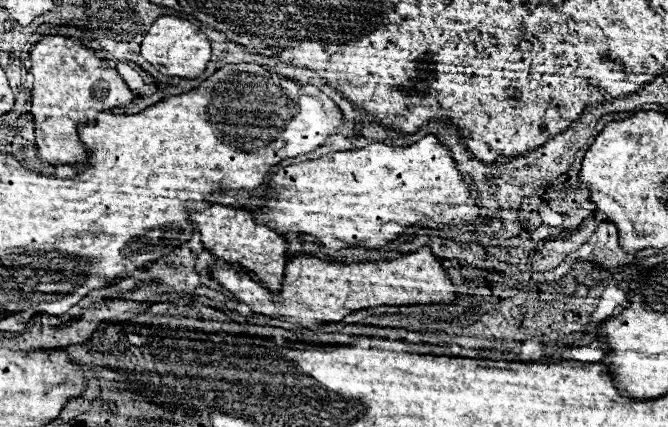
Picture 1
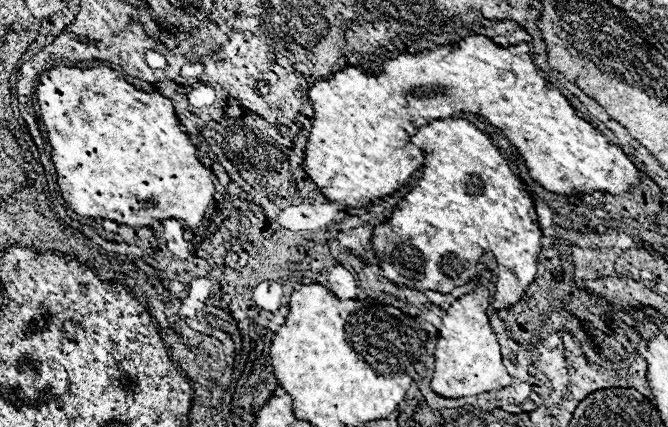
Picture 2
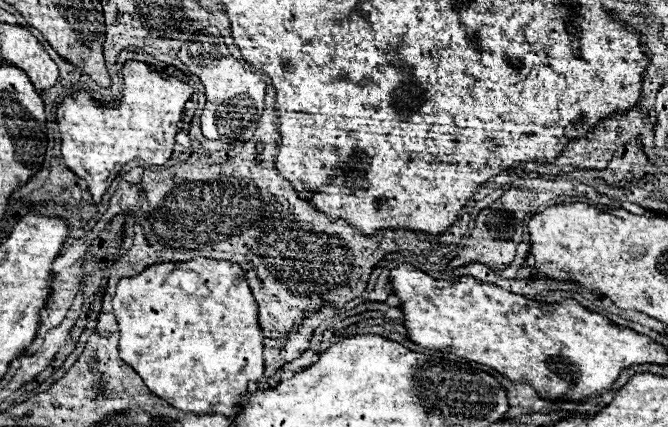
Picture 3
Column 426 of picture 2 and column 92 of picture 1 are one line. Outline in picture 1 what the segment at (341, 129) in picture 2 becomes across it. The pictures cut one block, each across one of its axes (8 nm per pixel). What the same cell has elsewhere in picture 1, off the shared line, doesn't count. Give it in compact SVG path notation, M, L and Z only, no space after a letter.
M44 36L34 44L30 52L30 74L34 76L32 116L36 124L36 146L38 146L40 158L48 164L86 162L88 156L86 156L84 144L78 138L78 124L90 124L94 122L96 114L106 112L110 108L120 108L124 104L130 104L136 98L134 92L122 80L122 76L116 72L116 68L108 66L106 60L96 58L94 50L66 36Z

